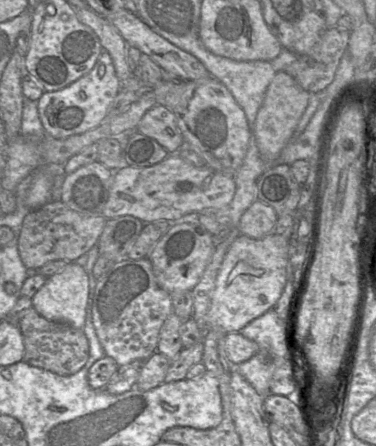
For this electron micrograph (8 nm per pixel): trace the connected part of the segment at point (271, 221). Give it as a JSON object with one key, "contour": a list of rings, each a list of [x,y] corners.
{"contour":[[[257,199],[242,214],[238,223],[238,230],[240,234],[260,239],[273,231],[278,218],[274,208]]]}

